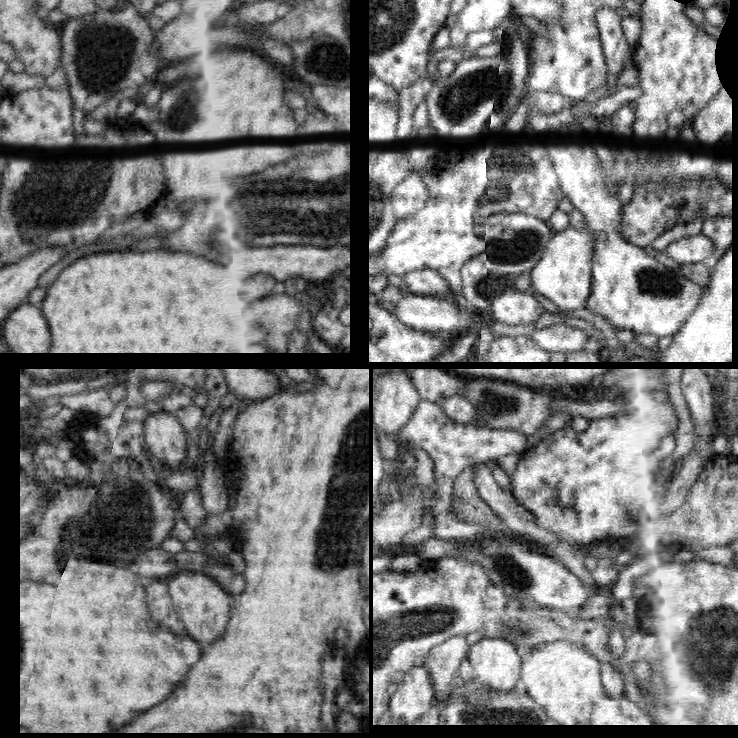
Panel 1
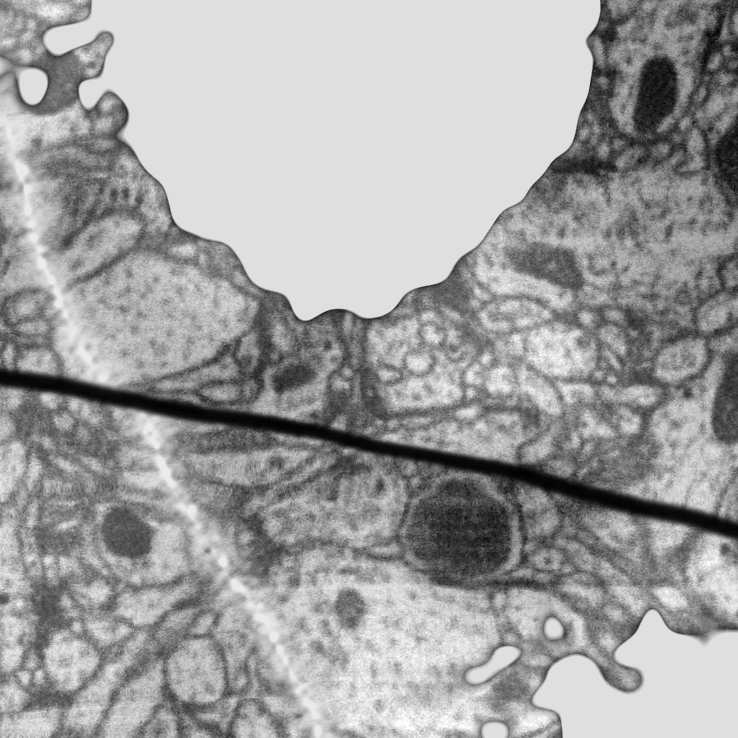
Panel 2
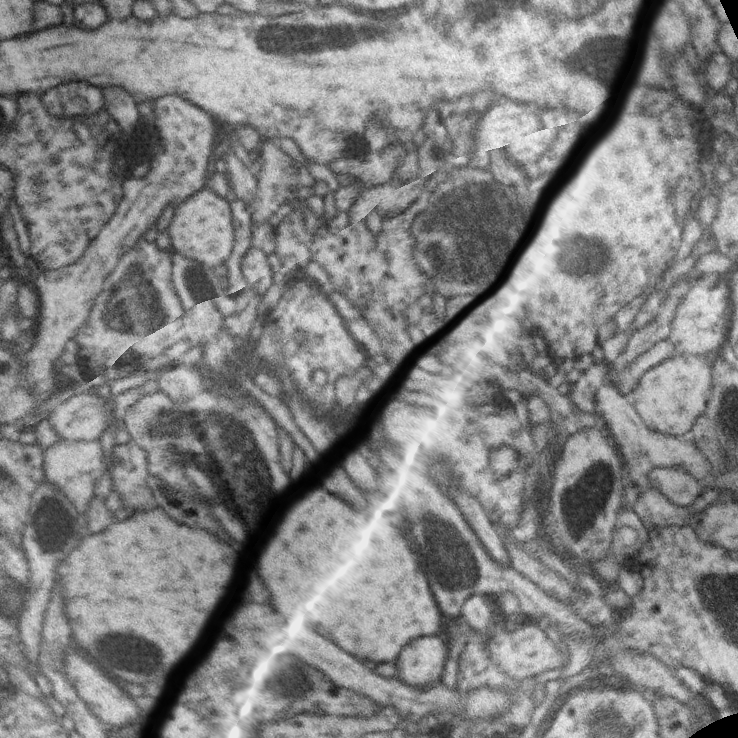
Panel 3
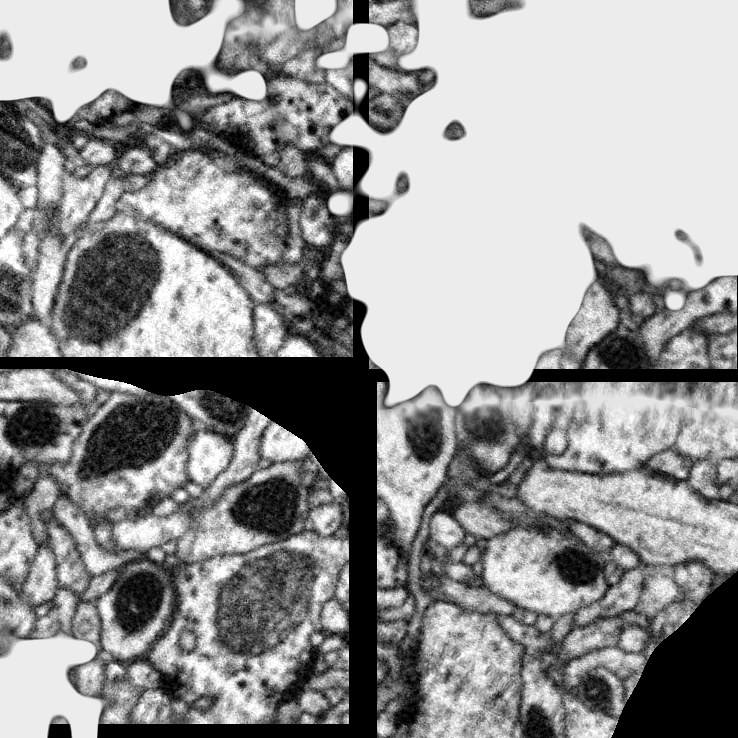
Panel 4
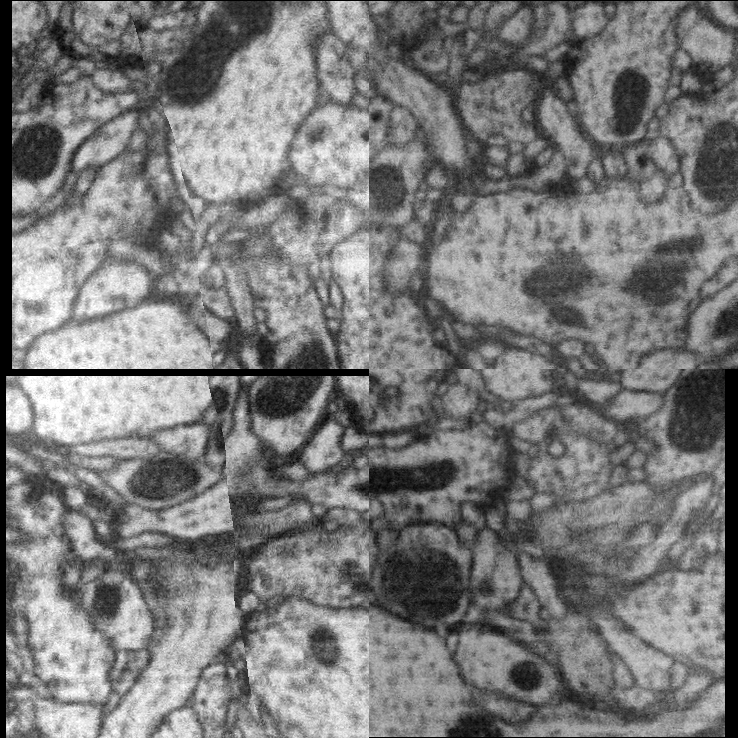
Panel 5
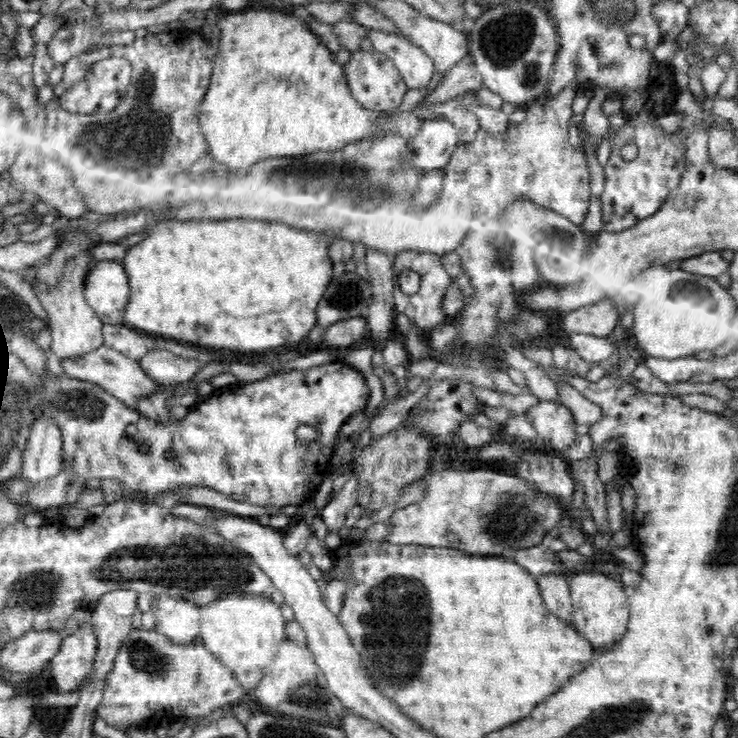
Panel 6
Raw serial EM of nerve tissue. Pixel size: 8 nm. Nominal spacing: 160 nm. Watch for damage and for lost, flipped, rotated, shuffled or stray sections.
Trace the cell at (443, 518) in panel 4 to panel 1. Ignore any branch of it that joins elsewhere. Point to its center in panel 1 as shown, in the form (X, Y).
(562, 338)

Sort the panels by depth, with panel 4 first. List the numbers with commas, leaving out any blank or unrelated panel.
4, 6, 1, 3, 2, 5

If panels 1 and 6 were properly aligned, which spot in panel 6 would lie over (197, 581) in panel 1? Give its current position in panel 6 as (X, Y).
(595, 582)

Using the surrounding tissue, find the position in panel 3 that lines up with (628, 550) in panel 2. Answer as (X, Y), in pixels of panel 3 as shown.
(409, 84)

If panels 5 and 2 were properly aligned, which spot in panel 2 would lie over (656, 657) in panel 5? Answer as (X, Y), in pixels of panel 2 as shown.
(695, 616)

